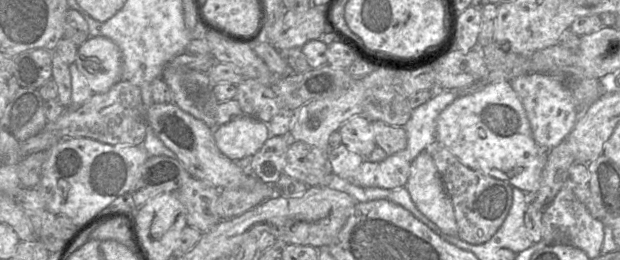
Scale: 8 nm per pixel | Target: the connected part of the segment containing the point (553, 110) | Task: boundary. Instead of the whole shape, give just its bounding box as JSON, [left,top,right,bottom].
[510,73,579,152]

